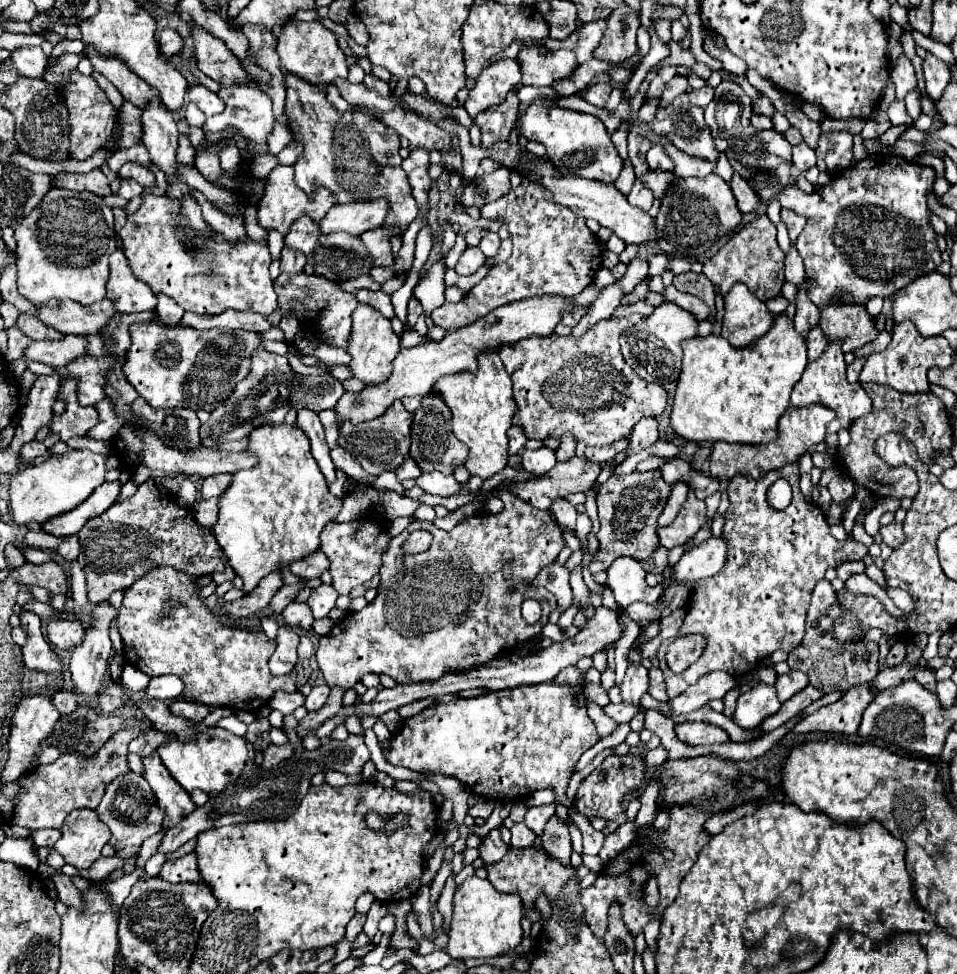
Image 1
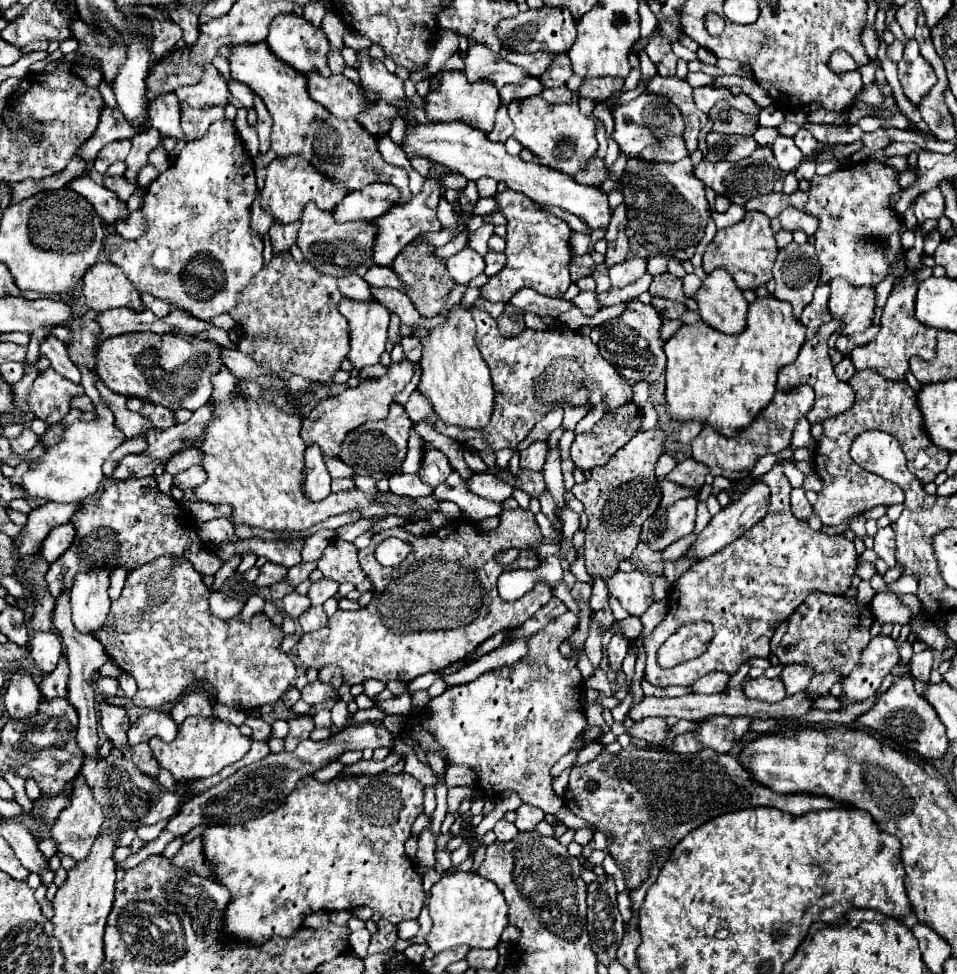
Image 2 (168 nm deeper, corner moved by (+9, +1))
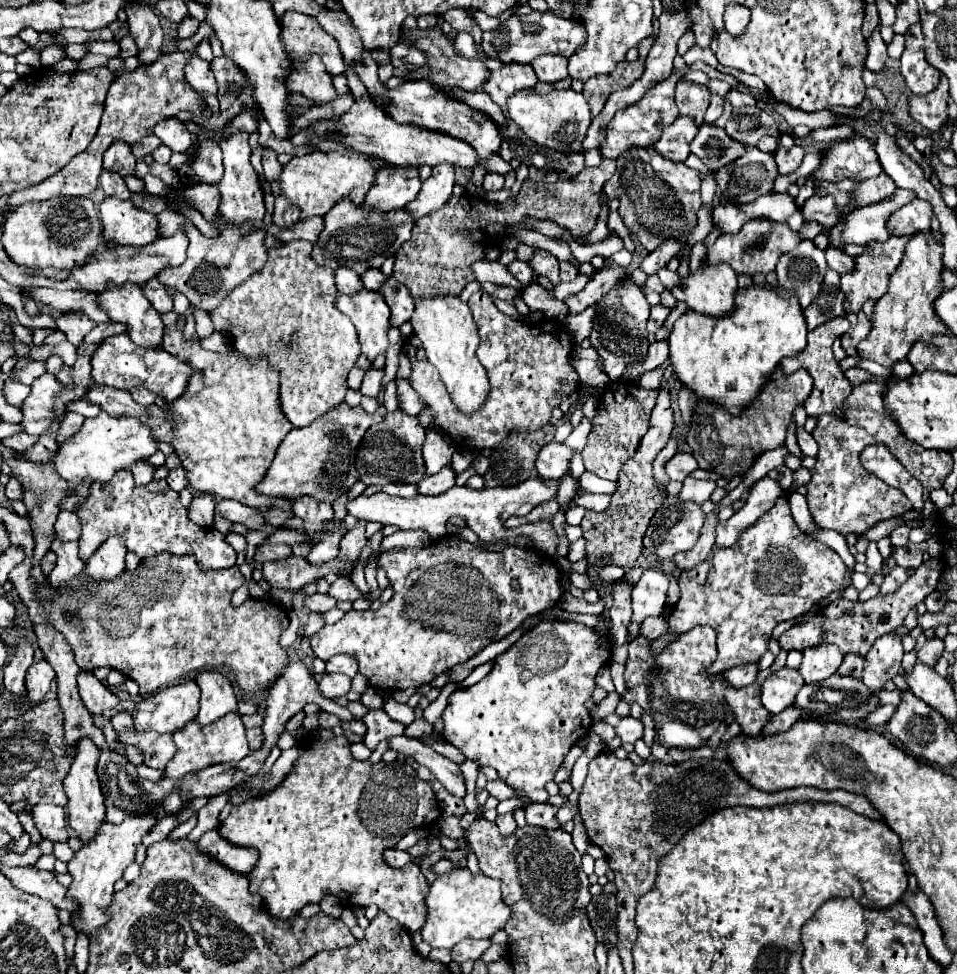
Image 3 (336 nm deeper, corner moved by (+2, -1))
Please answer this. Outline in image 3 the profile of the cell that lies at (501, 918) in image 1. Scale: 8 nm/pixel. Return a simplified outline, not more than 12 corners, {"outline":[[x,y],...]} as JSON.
{"outline":[[439,876],[421,928],[431,948],[491,940],[511,908],[501,882]]}

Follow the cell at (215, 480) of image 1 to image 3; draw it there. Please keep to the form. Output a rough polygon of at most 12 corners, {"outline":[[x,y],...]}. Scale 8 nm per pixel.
{"outline":[[183,468],[171,470],[167,476],[169,486],[181,492],[189,486]]}

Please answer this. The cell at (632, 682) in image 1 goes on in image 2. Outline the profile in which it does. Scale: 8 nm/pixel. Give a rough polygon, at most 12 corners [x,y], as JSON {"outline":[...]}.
{"outline":[[614,634],[608,644],[608,660],[614,672],[620,670],[628,638]]}

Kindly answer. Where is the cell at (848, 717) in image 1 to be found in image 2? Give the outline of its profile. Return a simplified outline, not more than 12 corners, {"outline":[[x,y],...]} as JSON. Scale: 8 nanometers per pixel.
{"outline":[[874,636],[842,682],[848,706],[874,696],[900,654]]}

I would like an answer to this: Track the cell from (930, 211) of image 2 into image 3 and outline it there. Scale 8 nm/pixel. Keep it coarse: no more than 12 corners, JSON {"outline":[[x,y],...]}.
{"outline":[[911,200],[891,216],[893,234],[931,230],[933,208]]}

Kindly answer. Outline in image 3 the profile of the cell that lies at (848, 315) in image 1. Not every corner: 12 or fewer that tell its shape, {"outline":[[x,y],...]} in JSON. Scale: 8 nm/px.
{"outline":[[912,236],[871,242],[857,270],[841,276],[845,312],[887,294]]}

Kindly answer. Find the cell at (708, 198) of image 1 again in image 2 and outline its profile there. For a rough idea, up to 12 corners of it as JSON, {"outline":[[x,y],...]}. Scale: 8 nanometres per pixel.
{"outline":[[690,158],[626,162],[628,228],[648,256],[694,256],[710,220]]}

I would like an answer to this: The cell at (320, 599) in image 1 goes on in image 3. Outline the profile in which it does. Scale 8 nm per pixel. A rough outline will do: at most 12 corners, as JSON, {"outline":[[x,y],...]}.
{"outline":[[337,578],[329,594],[335,600],[365,598],[351,580]]}

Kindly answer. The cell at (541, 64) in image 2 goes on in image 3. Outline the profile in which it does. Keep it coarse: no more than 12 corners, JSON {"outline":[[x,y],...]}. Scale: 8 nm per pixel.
{"outline":[[529,64],[491,70],[483,92],[507,114],[511,94],[537,84]]}

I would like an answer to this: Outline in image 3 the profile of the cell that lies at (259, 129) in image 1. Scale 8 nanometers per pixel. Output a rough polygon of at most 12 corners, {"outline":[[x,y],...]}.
{"outline":[[193,56],[185,68],[197,92],[217,94],[217,82],[207,60]]}

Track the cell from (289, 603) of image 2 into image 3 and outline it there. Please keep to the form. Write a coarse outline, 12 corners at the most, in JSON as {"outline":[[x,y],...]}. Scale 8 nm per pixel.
{"outline":[[327,594],[305,598],[309,612],[327,612],[337,600]]}

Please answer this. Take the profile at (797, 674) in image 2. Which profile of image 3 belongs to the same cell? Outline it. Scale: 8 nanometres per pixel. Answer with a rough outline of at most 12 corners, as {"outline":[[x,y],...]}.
{"outline":[[829,644],[805,648],[799,674],[805,684],[835,674],[843,656]]}

